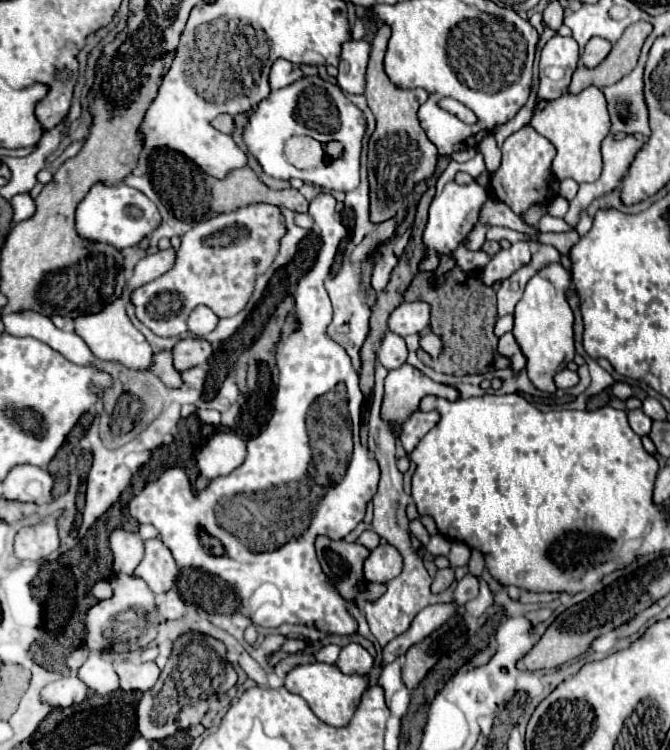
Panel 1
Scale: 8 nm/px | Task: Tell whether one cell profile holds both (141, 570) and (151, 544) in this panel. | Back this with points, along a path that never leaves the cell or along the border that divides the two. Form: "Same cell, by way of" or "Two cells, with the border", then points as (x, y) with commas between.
Same cell, by way of (142, 569)

